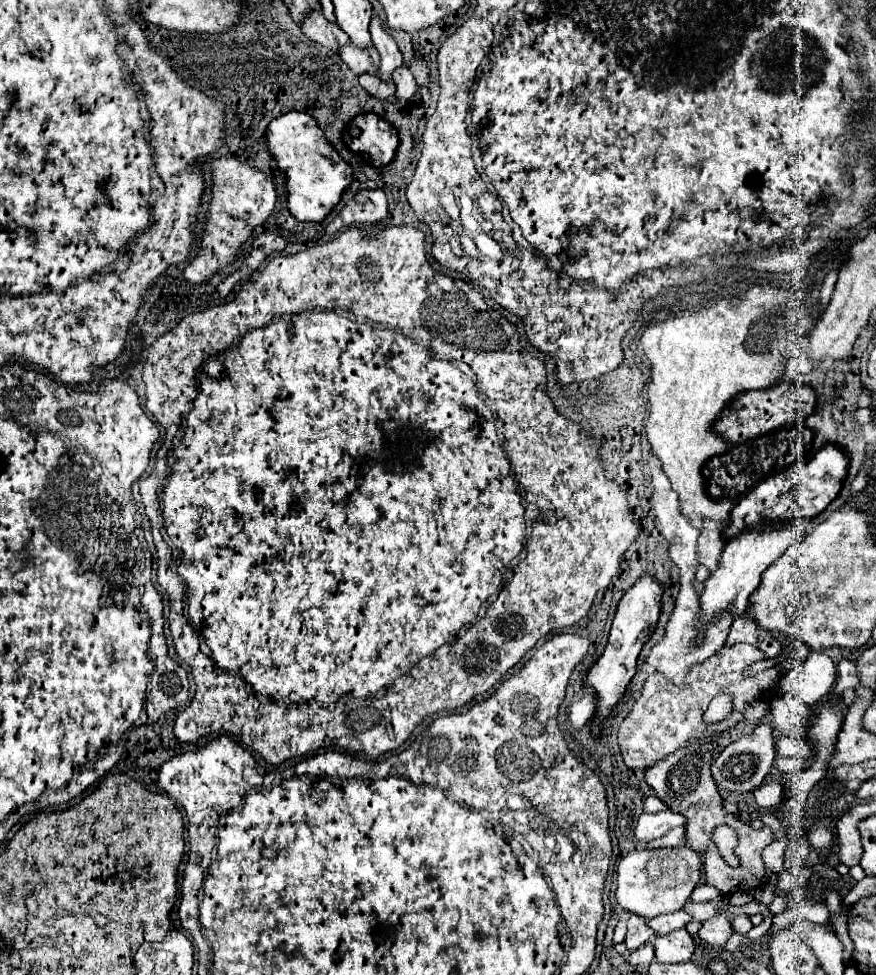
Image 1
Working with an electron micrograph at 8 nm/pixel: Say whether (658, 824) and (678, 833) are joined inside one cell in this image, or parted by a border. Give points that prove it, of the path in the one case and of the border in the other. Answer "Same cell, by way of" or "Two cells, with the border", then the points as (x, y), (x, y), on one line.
Two cells, with the border (641, 845), (643, 843), (648, 843), (652, 840), (665, 836), (668, 832), (670, 832), (670, 830), (673, 830), (674, 828), (685, 827)

